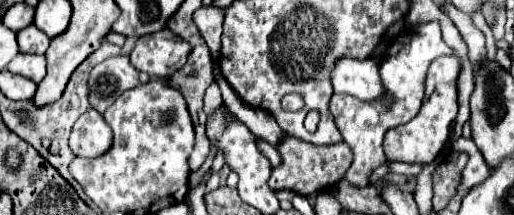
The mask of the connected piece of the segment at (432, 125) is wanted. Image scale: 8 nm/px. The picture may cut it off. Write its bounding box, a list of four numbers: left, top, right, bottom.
[383,56,459,162]

